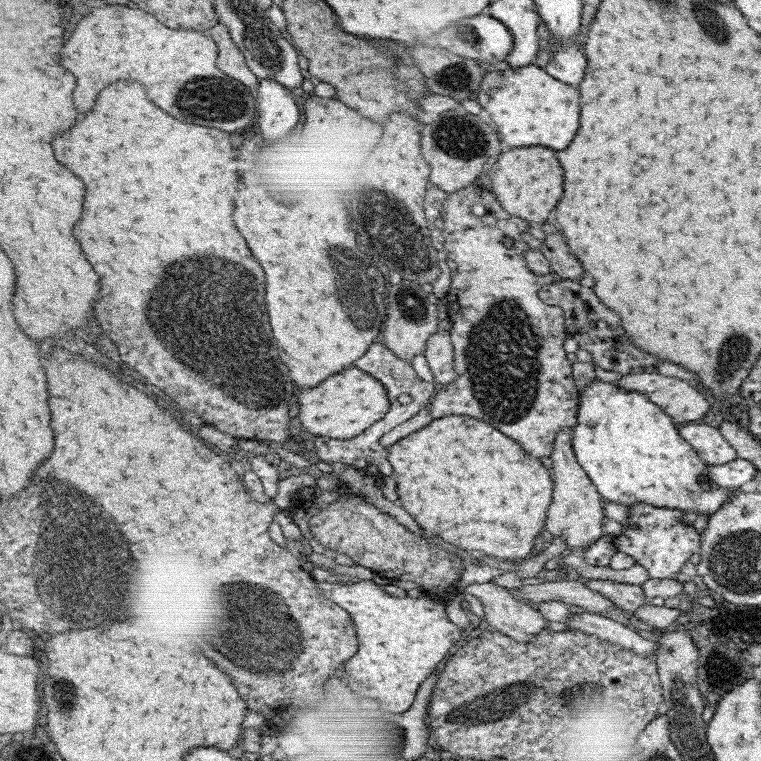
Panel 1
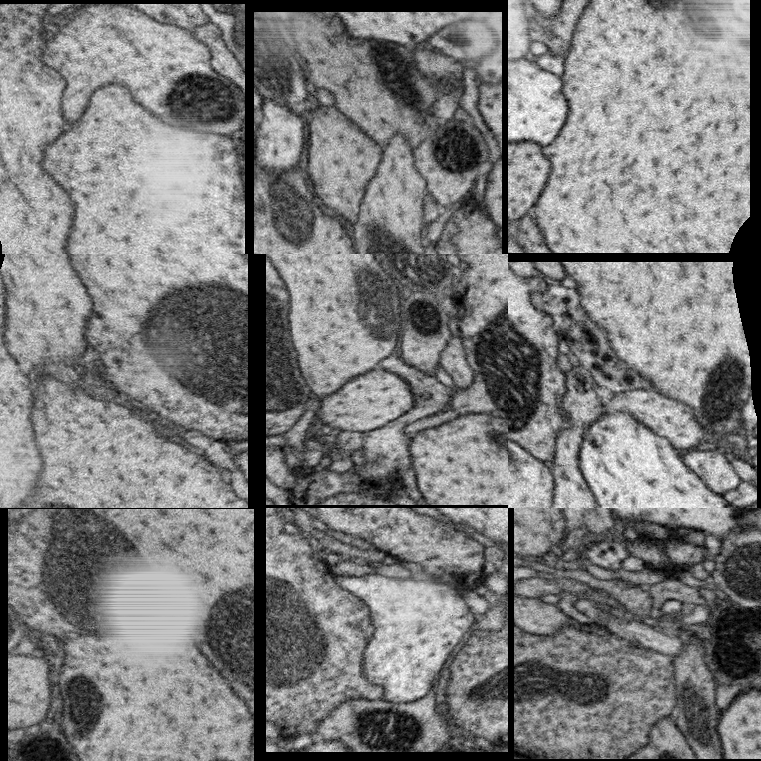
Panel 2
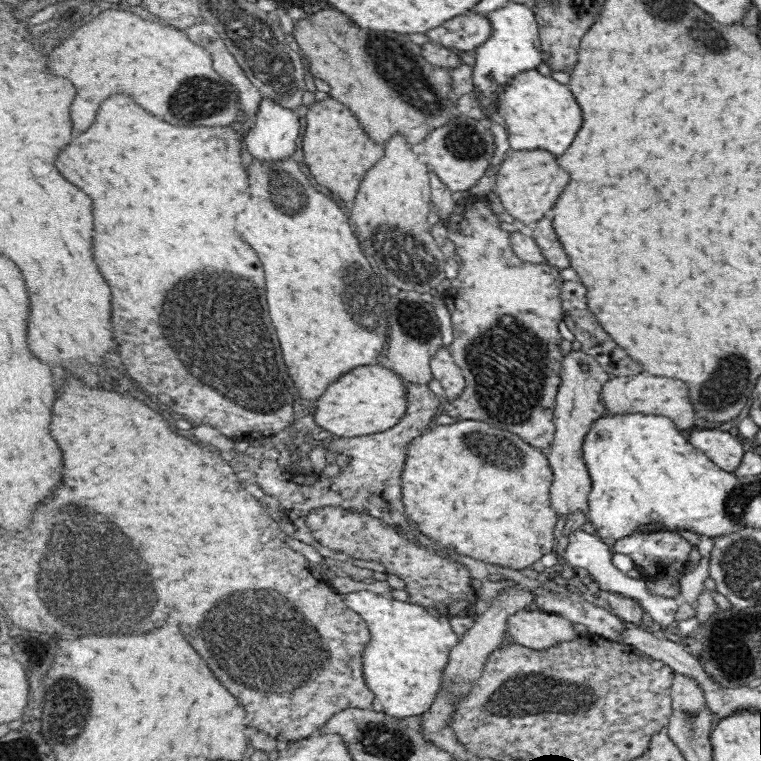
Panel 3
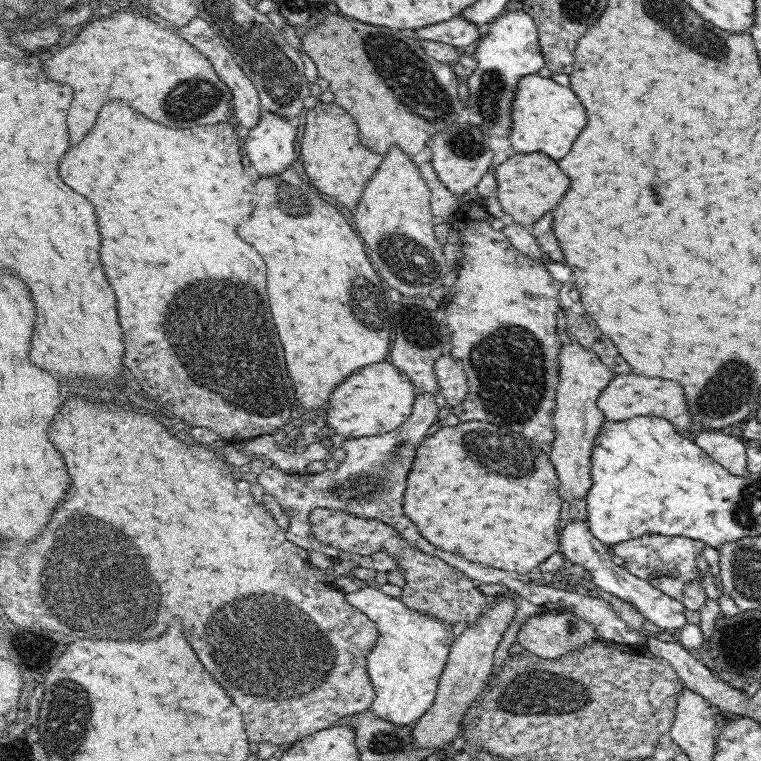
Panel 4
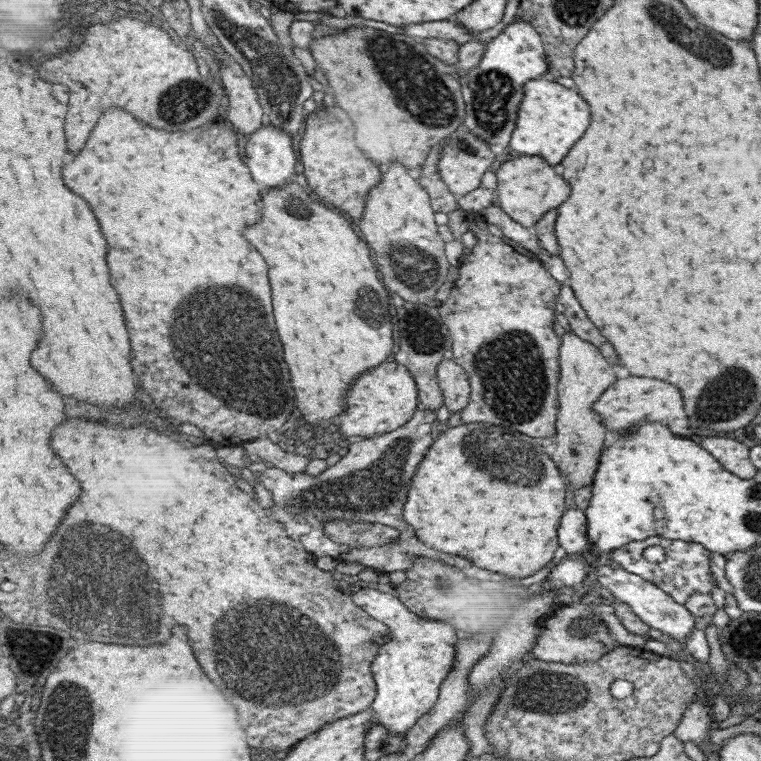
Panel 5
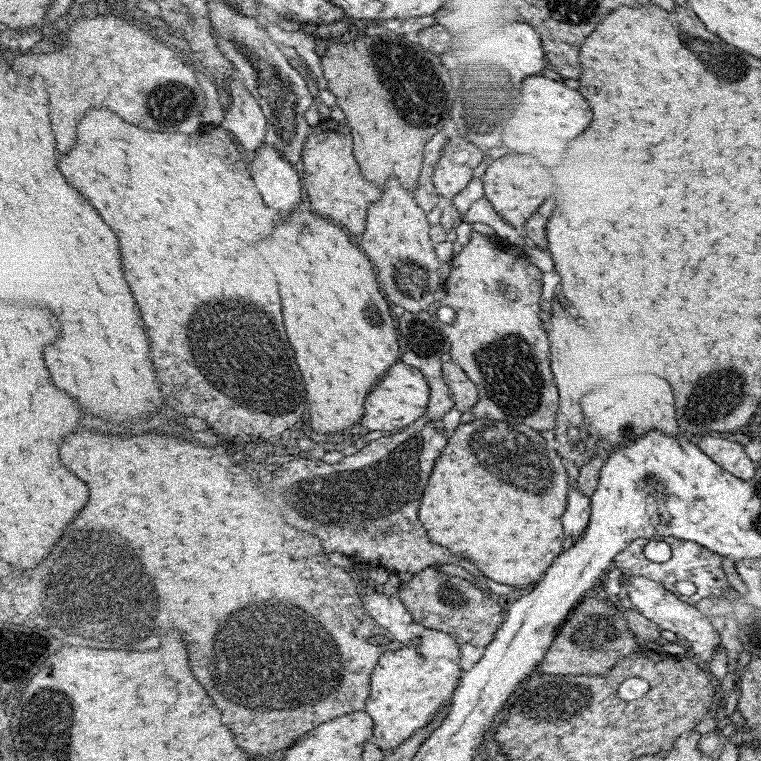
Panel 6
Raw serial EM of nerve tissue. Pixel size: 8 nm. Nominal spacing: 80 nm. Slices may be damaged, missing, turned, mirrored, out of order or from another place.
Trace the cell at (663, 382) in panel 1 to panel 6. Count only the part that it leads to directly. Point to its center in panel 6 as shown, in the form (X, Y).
(621, 411)

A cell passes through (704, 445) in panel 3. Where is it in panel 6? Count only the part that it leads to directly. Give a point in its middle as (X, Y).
(731, 458)

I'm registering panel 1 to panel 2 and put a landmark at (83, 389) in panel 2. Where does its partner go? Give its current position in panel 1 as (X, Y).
(100, 375)

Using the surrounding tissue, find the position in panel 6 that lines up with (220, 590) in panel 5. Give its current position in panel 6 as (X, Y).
(221, 585)

